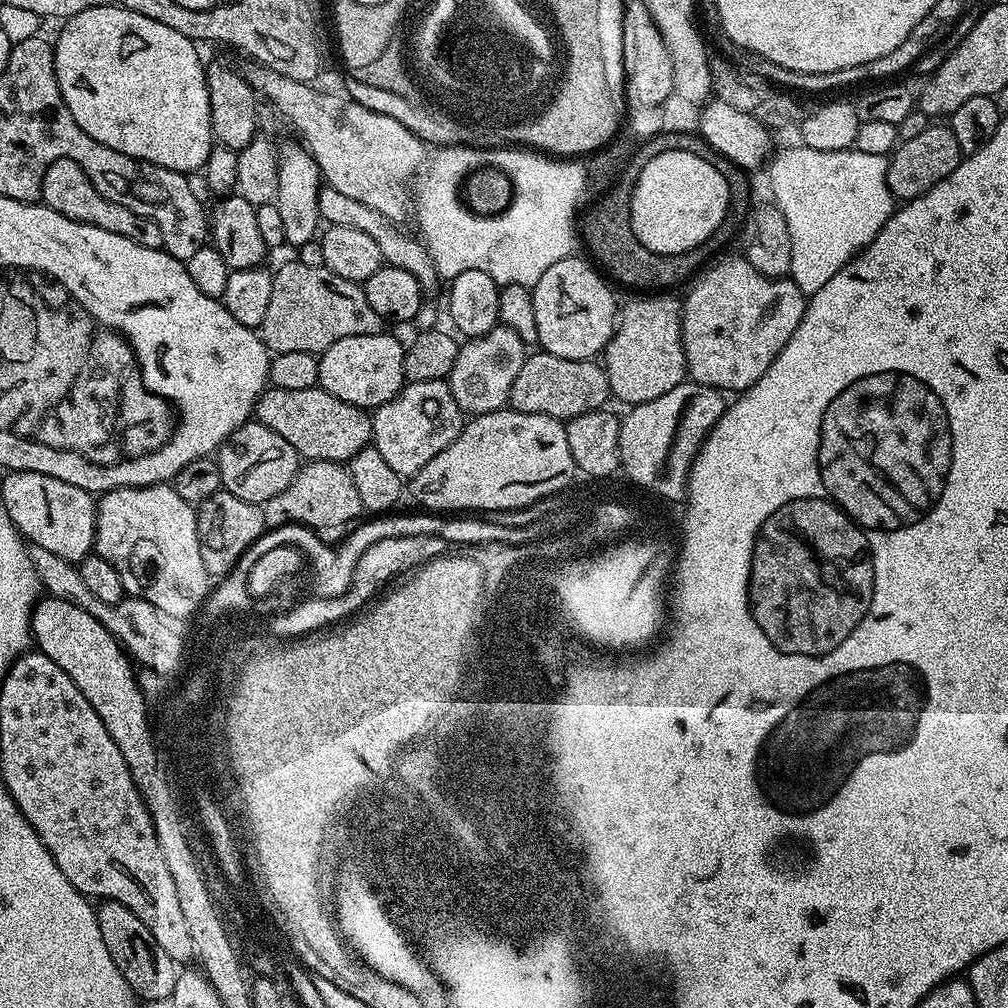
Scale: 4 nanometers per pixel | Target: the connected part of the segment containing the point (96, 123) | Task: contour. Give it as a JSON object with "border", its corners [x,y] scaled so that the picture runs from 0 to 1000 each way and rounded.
{"border":[[[97,6],[89,10],[81,10],[81,14],[68,16],[60,37],[54,40],[56,54],[56,76],[62,97],[73,113],[73,121],[93,137],[93,141],[101,141],[101,145],[109,145],[109,149],[117,149],[117,153],[129,153],[129,157],[144,159],[150,163],[156,163],[162,167],[168,167],[174,171],[190,173],[190,170],[201,168],[205,155],[208,153],[212,140],[210,137],[210,122],[208,121],[208,93],[204,85],[202,69],[203,61],[198,61],[198,52],[195,45],[188,38],[177,34],[177,30],[169,30],[169,26],[161,26],[153,18],[145,18],[145,14],[133,14],[133,10],[114,8],[113,6]]]}

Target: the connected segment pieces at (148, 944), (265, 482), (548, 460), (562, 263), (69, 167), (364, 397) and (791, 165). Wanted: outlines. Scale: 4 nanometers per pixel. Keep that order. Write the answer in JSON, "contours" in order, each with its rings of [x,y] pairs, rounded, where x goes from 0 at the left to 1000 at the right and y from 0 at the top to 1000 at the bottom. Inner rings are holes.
{"contours":[[[[102,894],[95,901],[97,923],[101,923],[101,935],[105,935],[105,942],[109,942],[109,950],[113,950],[113,958],[125,970],[125,974],[140,993],[163,992],[170,989],[173,974],[177,967],[177,956],[153,935],[153,927],[145,923],[141,911],[133,907],[133,903],[125,903],[121,895]]],[[[247,419],[232,427],[229,435],[218,441],[212,455],[218,467],[220,484],[242,498],[259,502],[272,494],[272,490],[280,490],[280,486],[292,478],[300,459],[300,453],[284,435],[272,431],[272,427],[257,419]]],[[[501,403],[496,408],[469,412],[461,420],[460,426],[454,431],[454,435],[450,435],[450,438],[446,438],[446,442],[442,442],[442,446],[438,446],[438,450],[431,450],[431,454],[427,454],[427,458],[423,458],[423,462],[419,462],[419,466],[415,466],[415,470],[407,473],[407,480],[409,480],[410,494],[421,503],[418,505],[428,506],[433,510],[456,510],[459,504],[477,504],[480,507],[477,509],[488,510],[484,508],[504,508],[507,504],[520,504],[523,500],[538,495],[539,492],[548,492],[551,488],[558,487],[560,483],[563,485],[568,479],[568,477],[566,478],[567,471],[572,471],[572,468],[571,459],[565,450],[565,438],[562,438],[562,427],[557,418],[542,411],[522,411]]],[[[568,252],[550,260],[550,264],[546,264],[546,268],[542,268],[542,272],[538,272],[538,276],[534,276],[534,280],[526,287],[530,300],[530,315],[534,319],[535,344],[554,355],[591,357],[611,329],[613,301],[611,302],[611,294],[607,291],[608,283],[596,273],[590,261],[580,258],[574,252]]],[[[58,157],[50,161],[50,165],[46,165],[46,173],[42,173],[40,198],[50,208],[58,208],[58,212],[73,220],[97,224],[97,228],[109,228],[109,232],[121,232],[121,236],[129,236],[129,240],[137,240],[137,244],[150,246],[163,244],[157,220],[141,212],[133,212],[133,208],[121,204],[121,200],[109,200],[109,196],[101,196],[101,192],[93,188],[93,181],[85,177],[83,166],[69,157]]],[[[384,328],[366,333],[348,333],[335,335],[331,343],[315,353],[316,384],[323,386],[331,395],[347,399],[362,407],[372,407],[387,399],[397,390],[403,378],[401,376],[401,347],[393,333],[385,333]]],[[[797,145],[778,147],[761,160],[762,183],[766,186],[765,197],[780,216],[786,237],[786,268],[784,276],[800,292],[815,288],[835,264],[844,260],[869,235],[871,228],[887,209],[887,195],[879,181],[881,155],[855,153],[850,147],[839,149],[804,149]]]]}

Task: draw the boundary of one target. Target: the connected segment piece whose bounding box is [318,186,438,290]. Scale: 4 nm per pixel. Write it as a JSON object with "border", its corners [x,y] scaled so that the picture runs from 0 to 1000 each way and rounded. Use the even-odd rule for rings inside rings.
{"border":[[[324,185],[318,186],[315,192],[315,208],[317,217],[322,223],[351,224],[351,228],[359,228],[359,232],[367,232],[367,236],[371,236],[371,240],[375,244],[378,259],[387,266],[407,268],[407,272],[411,272],[411,276],[415,276],[418,286],[428,288],[435,281],[433,265],[420,237],[414,236],[412,233],[410,233],[411,235],[404,234],[400,230],[402,228],[400,225],[390,222],[379,212],[375,212],[375,208],[370,208],[368,204],[359,204],[359,200],[354,200],[352,196],[343,196],[343,192]]]}

